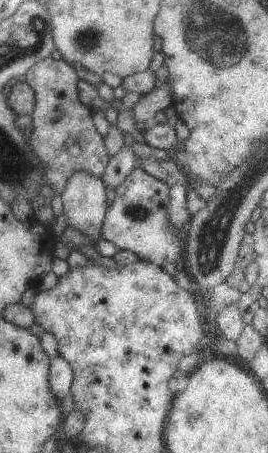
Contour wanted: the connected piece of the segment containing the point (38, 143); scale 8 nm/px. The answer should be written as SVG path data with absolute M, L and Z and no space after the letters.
M46 57L40 59L38 63L34 63L23 75L26 80L25 83L32 89L35 98L34 107L32 113L30 113L32 118L29 125L30 138L27 141L30 143L34 155L38 157L38 161L42 163L42 175L44 175L49 195L59 195L62 192L62 187L66 185L66 181L70 179L70 175L76 173L76 171L84 171L84 173L100 179L110 156L106 152L103 137L96 132L94 123L92 123L92 109L82 105L77 97L79 78L74 68L61 59L56 61L56 59Z

